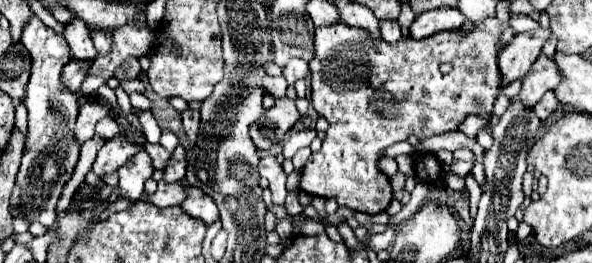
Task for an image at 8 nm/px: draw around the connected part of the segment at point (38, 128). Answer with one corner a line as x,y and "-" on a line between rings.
32,16
32,22
28,22
22,32
22,44
32,58
32,72
24,96
24,104
28,108
28,134
20,170
16,174
16,184
22,188
18,210
24,214
26,222
38,220
44,226
52,226
56,220
60,192
70,180
80,154
80,144
74,138
78,96
62,84
62,68
70,60
70,50
64,38
44,26
38,16

